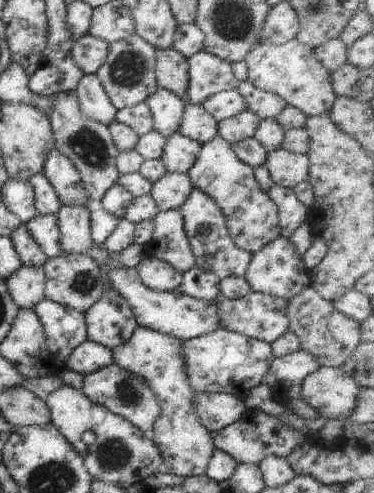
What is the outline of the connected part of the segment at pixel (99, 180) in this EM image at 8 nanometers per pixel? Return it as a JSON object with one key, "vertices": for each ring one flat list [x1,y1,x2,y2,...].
{"vertices":[[69,92,60,93,52,101,48,120,52,127,54,147,67,156,75,166,87,197,97,206,107,190,117,183,120,176,116,168,116,157,120,152,112,142,108,126,86,118,81,113,77,96]]}

